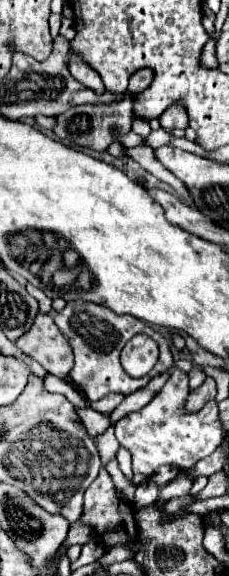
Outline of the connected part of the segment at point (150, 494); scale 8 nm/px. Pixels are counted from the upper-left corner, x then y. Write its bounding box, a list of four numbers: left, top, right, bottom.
[134,481,158,507]

